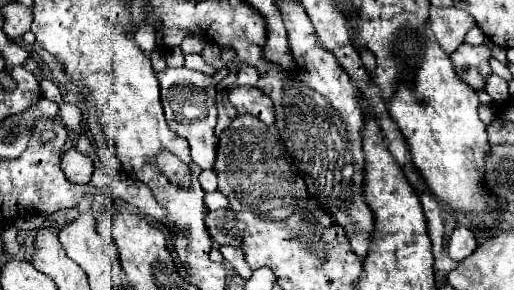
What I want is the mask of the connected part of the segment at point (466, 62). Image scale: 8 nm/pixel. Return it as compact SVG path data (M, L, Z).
M462 43L452 55L452 61L456 65L456 71L460 77L472 87L472 89L482 89L486 77L492 73L488 67L490 59L490 49L486 45L468 45Z

